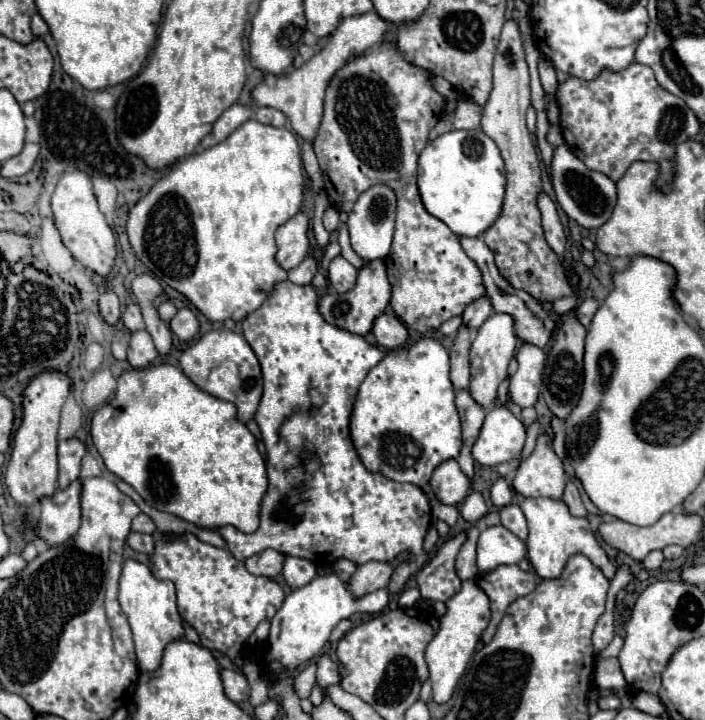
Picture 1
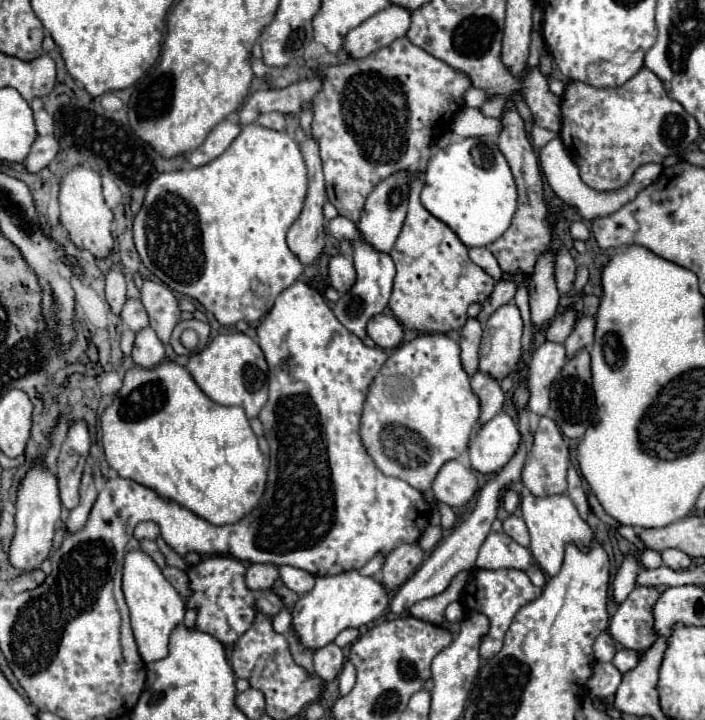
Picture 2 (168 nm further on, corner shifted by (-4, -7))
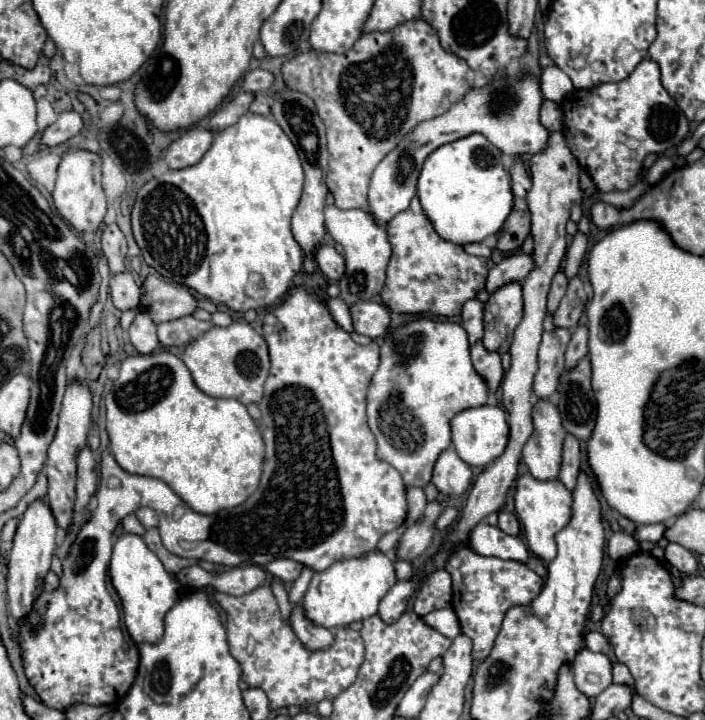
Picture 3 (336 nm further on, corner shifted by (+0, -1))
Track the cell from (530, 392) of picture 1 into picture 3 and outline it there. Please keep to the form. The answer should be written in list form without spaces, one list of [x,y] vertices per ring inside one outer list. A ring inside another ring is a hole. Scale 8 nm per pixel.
[[[554,329],[542,335],[538,349],[538,373],[534,377],[534,395],[538,399],[548,399],[556,391],[556,381],[564,371],[564,351],[568,341],[568,329]]]

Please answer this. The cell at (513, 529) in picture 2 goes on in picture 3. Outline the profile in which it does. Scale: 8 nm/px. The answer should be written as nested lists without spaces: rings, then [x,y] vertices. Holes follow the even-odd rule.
[[[500,511],[498,517],[500,517],[498,527],[500,527],[504,533],[508,533],[508,535],[520,535],[520,523],[518,523],[518,519],[516,519],[514,513]]]

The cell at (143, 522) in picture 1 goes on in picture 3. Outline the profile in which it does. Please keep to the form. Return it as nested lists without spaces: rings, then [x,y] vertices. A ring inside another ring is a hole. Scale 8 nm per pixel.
[[[148,507],[138,509],[138,511],[136,511],[136,517],[138,517],[138,521],[140,521],[146,529],[150,529],[150,527],[156,527],[156,525],[158,525],[158,515],[156,515],[156,511],[154,511],[154,509],[148,509]]]

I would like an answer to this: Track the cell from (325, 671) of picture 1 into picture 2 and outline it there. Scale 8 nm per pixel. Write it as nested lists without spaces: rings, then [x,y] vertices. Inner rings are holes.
[[[328,643],[326,647],[320,647],[314,651],[314,671],[324,681],[332,681],[334,677],[338,677],[338,673],[342,671],[342,665],[344,665],[344,653],[338,645]]]

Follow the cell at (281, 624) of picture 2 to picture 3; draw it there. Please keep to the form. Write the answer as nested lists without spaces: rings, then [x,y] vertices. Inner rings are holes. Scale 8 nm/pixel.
[[[304,567],[304,573],[294,581],[294,585],[292,585],[290,593],[288,593],[288,599],[290,599],[292,605],[298,605],[302,601],[304,593],[306,593],[306,587],[308,587],[308,583],[312,579],[312,575],[314,575],[314,571],[308,569],[308,567]]]

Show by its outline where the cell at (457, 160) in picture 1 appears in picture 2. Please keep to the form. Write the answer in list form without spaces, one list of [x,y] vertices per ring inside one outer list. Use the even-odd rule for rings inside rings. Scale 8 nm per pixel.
[[[468,137],[440,149],[424,171],[422,205],[442,223],[446,223],[466,247],[486,247],[506,233],[516,213],[516,185],[510,167],[492,137]]]

